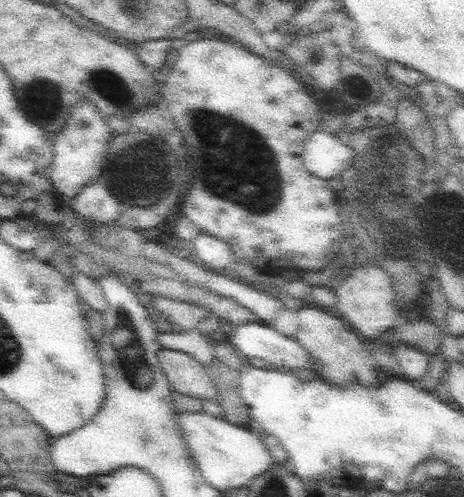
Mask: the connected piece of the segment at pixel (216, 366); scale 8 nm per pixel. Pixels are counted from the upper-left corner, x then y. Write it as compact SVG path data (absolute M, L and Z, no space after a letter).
M216 358L206 366L206 372L216 384L216 392L218 392L216 402L224 412L224 420L228 420L236 426L246 424L250 412L240 396L240 372L228 368L226 364L222 364Z

